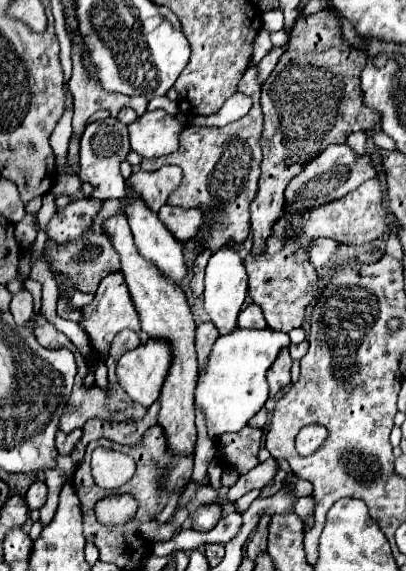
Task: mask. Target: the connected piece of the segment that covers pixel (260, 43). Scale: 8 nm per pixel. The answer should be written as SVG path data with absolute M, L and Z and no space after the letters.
M259 30L257 38L255 38L255 44L253 44L253 54L251 54L251 64L249 66L257 66L261 62L261 56L265 56L271 48L273 48L273 44L269 40L269 32Z

